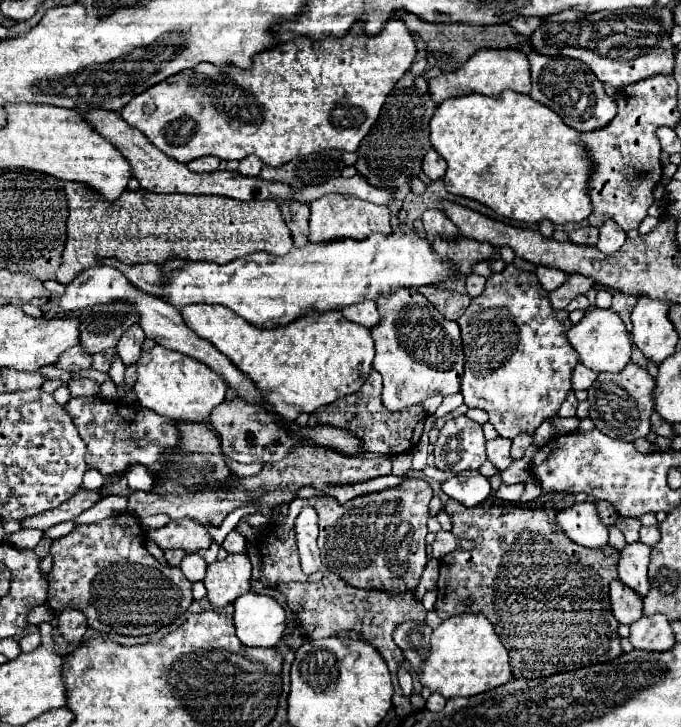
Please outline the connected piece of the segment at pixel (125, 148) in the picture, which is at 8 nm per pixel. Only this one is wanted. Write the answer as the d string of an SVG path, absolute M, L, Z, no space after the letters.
M93 108L93 110L83 112L81 116L99 132L99 136L109 140L127 158L127 162L131 164L131 174L139 180L139 184L145 190L151 190L157 194L173 194L173 192L179 192L179 194L219 194L219 196L227 196L227 198L235 198L235 200L281 200L281 204L299 202L293 198L295 188L287 186L285 182L267 182L267 180L261 180L259 176L243 176L239 172L229 172L229 170L195 174L195 172L187 170L185 164L169 158L167 154L157 150L153 144L149 144L147 138L137 128L131 128L121 118L119 112Z

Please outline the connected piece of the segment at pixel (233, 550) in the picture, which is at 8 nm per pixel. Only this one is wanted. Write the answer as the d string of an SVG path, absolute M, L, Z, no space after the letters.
M231 532L225 542L223 542L223 548L229 552L229 554L247 554L247 544L245 544L245 538L237 532Z

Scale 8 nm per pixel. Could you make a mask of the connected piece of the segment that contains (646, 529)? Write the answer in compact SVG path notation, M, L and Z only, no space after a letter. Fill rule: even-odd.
M641 526L641 542L647 546L655 546L659 542L659 526Z

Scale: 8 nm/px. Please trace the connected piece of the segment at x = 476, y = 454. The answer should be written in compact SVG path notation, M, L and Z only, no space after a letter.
M467 416L447 420L439 430L433 454L439 470L477 470L487 458L481 424Z

